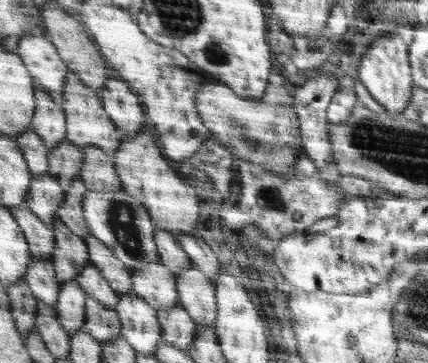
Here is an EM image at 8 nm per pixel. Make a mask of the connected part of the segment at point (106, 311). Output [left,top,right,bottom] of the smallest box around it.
[83,295,121,344]

